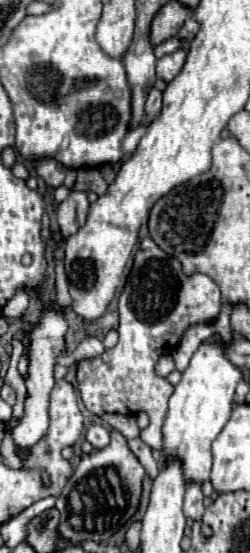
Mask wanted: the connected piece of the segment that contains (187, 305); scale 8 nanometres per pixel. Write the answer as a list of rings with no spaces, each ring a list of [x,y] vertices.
[[[151,237],[141,239],[133,269],[119,297],[119,343],[91,361],[81,359],[77,363],[77,385],[85,407],[93,415],[137,415],[145,411],[149,415],[149,427],[143,429],[141,439],[151,449],[161,449],[161,425],[173,385],[155,373],[155,363],[163,353],[175,347],[187,327],[215,321],[219,311],[219,287],[207,275],[183,275],[179,261],[169,261],[169,255],[161,251]]]

